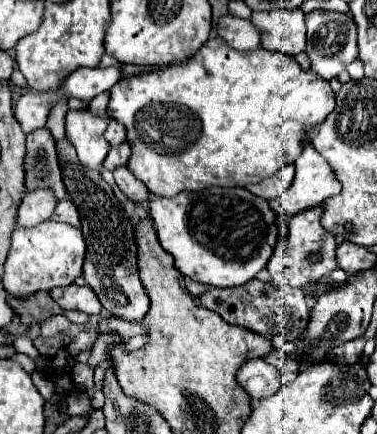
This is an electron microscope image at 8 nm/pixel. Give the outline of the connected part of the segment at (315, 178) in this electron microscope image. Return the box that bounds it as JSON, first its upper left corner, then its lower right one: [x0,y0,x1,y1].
[273,145,341,219]

